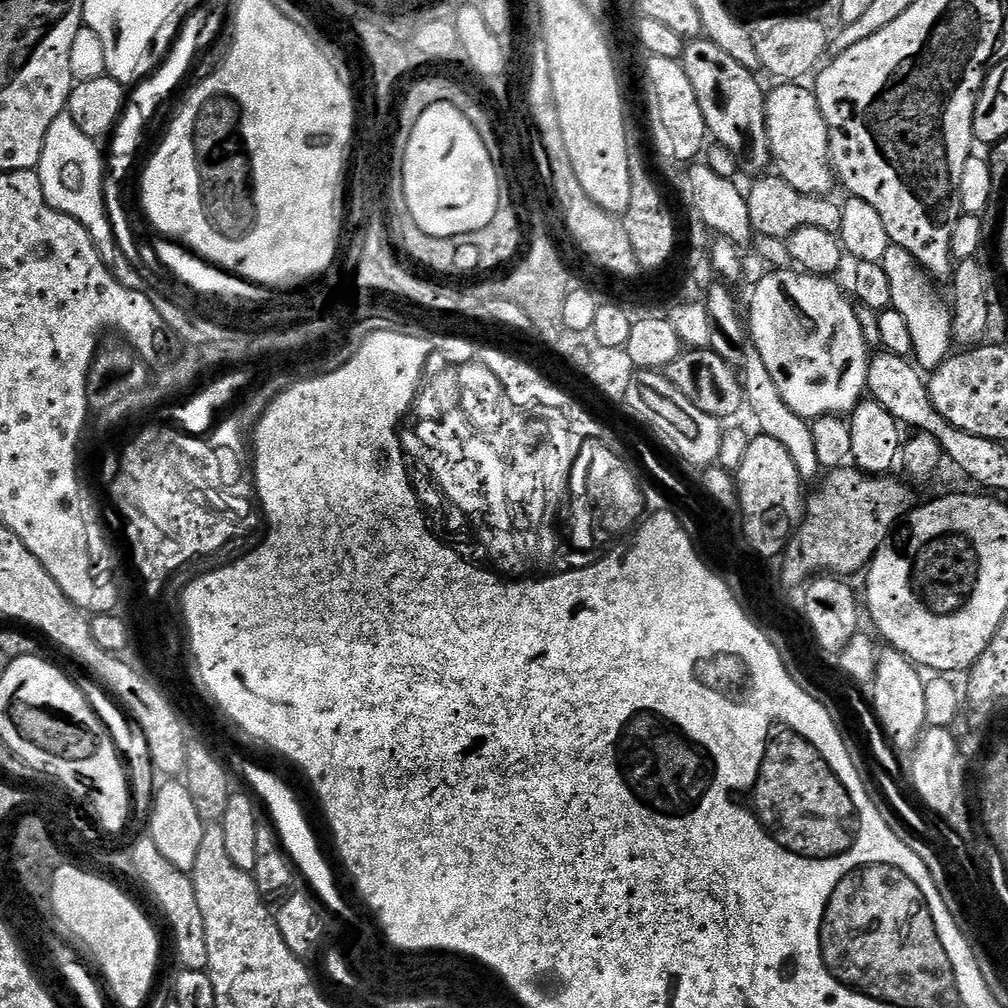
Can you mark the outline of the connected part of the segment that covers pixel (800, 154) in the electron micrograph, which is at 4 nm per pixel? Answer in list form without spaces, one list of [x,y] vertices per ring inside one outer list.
[[[780,82],[775,86],[777,88],[767,93],[764,102],[766,134],[775,175],[804,194],[828,196],[831,188],[837,187],[838,177],[832,170],[830,134],[815,91],[811,87],[803,88],[805,85],[800,82]]]

